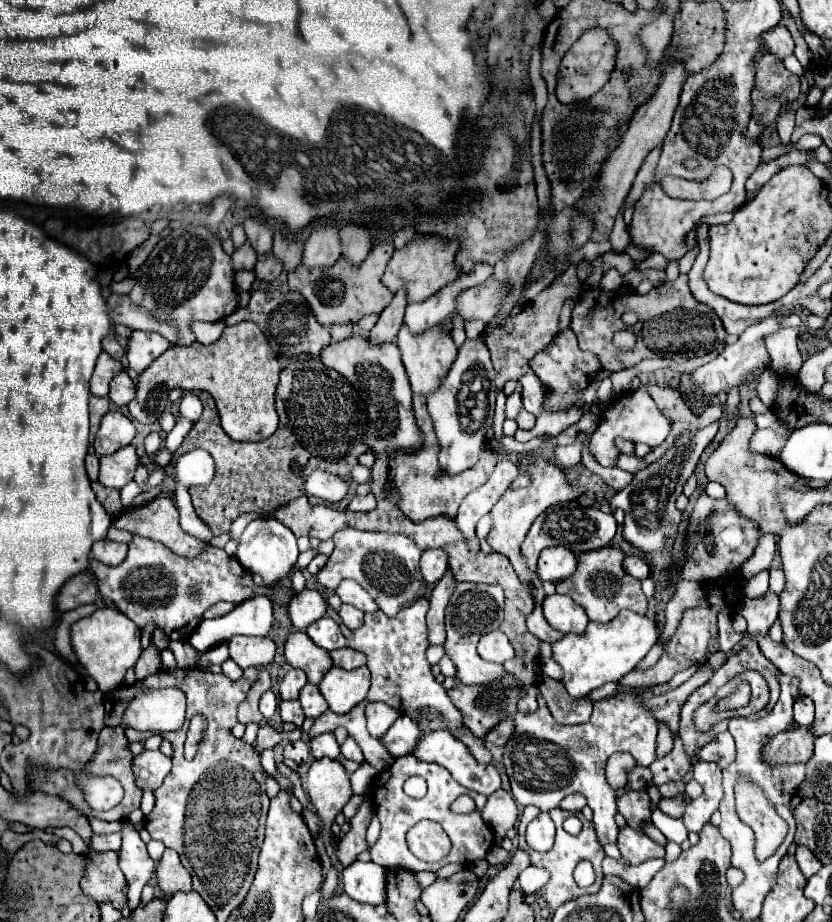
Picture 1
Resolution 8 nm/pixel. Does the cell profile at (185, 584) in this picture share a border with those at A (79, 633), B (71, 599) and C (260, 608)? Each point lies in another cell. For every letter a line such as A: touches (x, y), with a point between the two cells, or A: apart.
A: touches (126, 614)
B: touches (96, 582)
C: touches (256, 595)

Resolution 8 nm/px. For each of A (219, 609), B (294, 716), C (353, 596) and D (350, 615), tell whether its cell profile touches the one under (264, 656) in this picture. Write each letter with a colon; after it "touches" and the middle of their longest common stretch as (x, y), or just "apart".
A: apart
B: apart
C: apart
D: apart

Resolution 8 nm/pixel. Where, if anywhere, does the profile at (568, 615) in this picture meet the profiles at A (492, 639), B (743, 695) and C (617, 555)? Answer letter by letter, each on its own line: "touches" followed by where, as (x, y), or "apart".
A: apart
B: apart
C: touches (577, 603)

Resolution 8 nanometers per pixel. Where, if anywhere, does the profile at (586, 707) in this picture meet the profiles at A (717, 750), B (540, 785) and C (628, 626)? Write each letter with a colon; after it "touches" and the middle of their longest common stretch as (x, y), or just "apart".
A: apart
B: touches (569, 724)
C: touches (569, 694)

